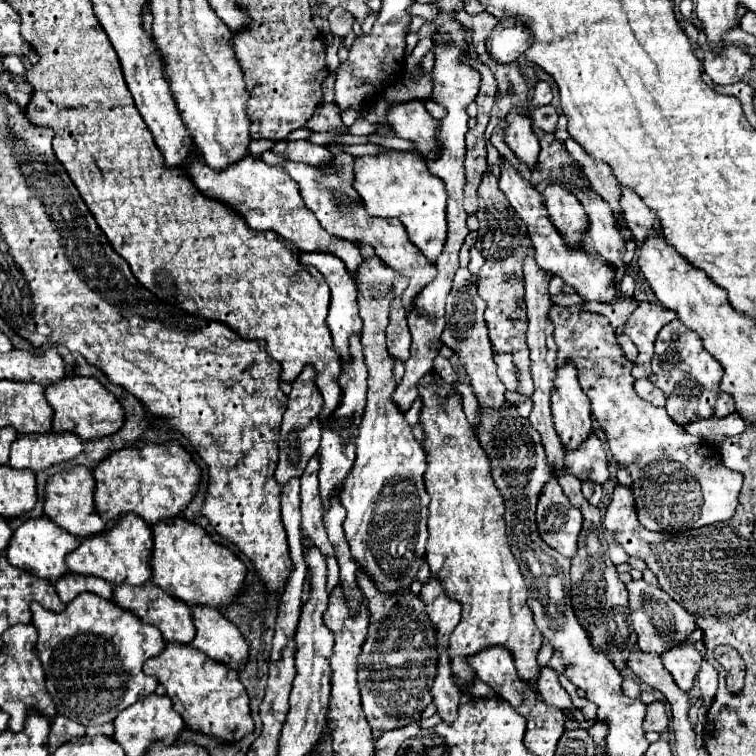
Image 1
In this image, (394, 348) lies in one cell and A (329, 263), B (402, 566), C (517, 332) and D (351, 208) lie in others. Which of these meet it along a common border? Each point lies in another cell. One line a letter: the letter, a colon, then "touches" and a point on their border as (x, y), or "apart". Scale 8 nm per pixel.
A: apart
B: touches (387, 318)
C: apart
D: touches (404, 276)

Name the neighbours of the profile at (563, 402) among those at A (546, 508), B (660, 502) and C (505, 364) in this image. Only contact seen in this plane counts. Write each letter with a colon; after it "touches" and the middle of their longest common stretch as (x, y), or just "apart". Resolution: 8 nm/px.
A: apart
B: touches (581, 387)
C: apart

